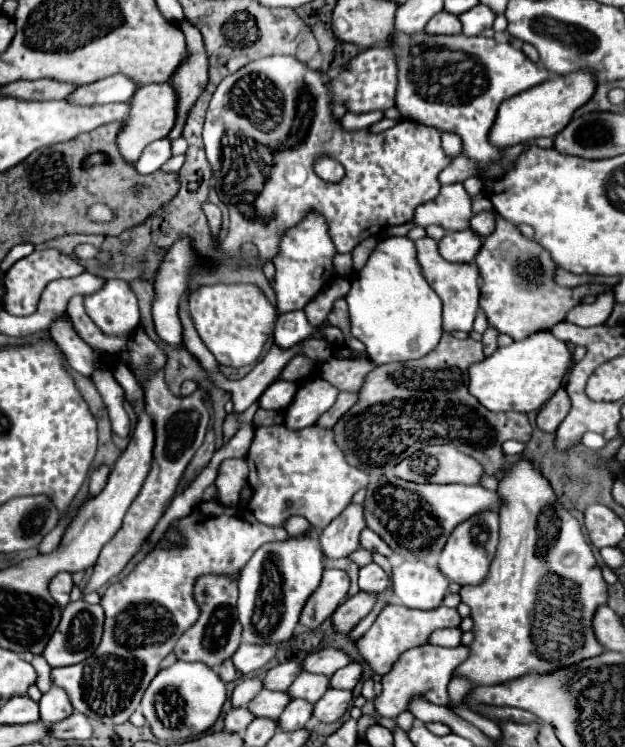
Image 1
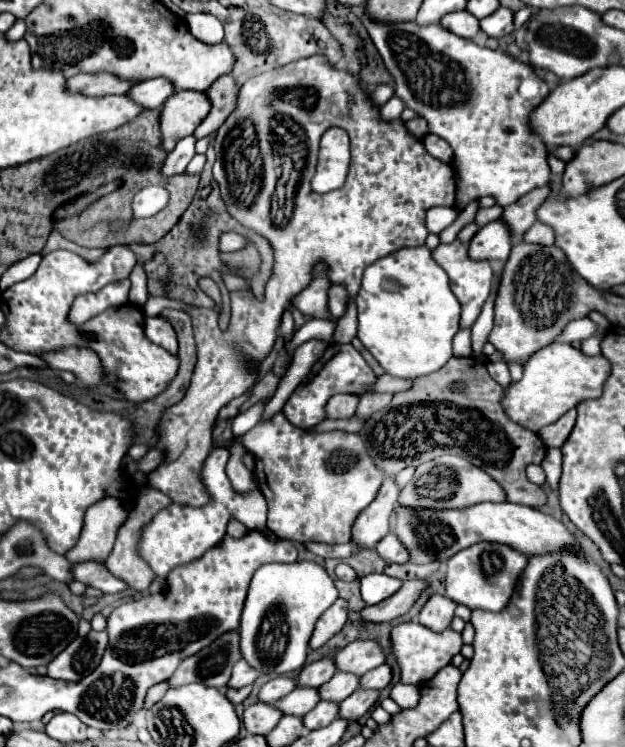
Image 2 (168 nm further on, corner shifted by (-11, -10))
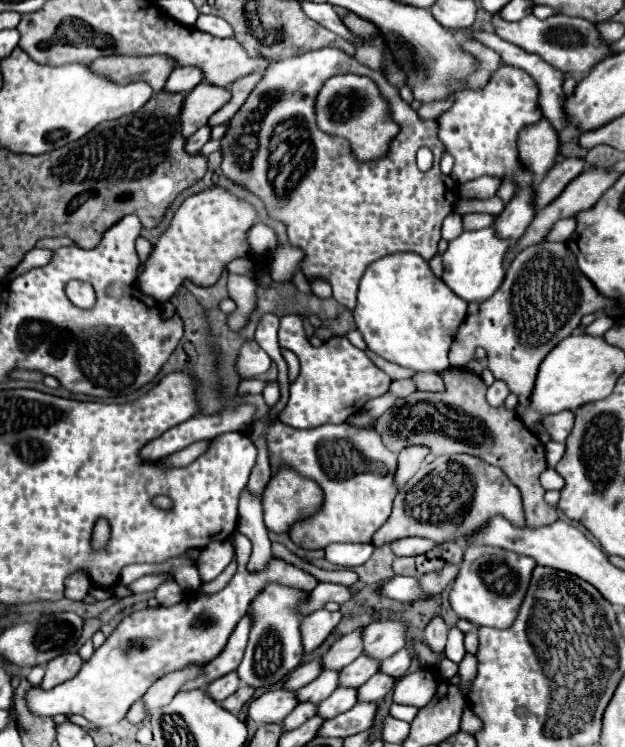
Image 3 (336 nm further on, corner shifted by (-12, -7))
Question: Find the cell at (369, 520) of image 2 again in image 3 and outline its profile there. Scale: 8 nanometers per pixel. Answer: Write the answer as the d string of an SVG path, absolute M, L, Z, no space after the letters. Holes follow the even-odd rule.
M406 447L398 453L398 467L394 475L396 487L402 487L420 469L420 463L426 455L428 451L424 451L424 447Z

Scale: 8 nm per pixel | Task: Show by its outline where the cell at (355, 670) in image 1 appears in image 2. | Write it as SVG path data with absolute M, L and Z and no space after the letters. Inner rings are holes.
M383 664L361 676L361 688L367 690L383 690L391 682L391 666Z

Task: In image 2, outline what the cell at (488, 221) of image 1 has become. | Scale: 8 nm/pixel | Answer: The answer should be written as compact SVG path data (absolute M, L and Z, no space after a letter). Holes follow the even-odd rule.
M547 184L543 188L537 188L529 194L525 194L521 200L517 200L515 204L511 204L503 210L501 218L509 224L515 240L519 240L527 232L527 228L531 228L531 224L537 220L535 212L549 198L549 194L551 194L551 186Z

